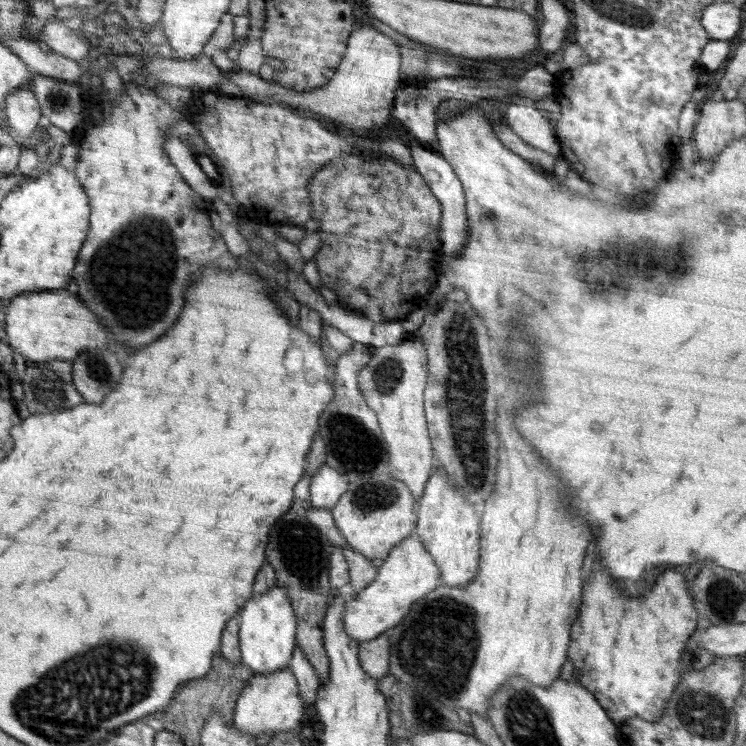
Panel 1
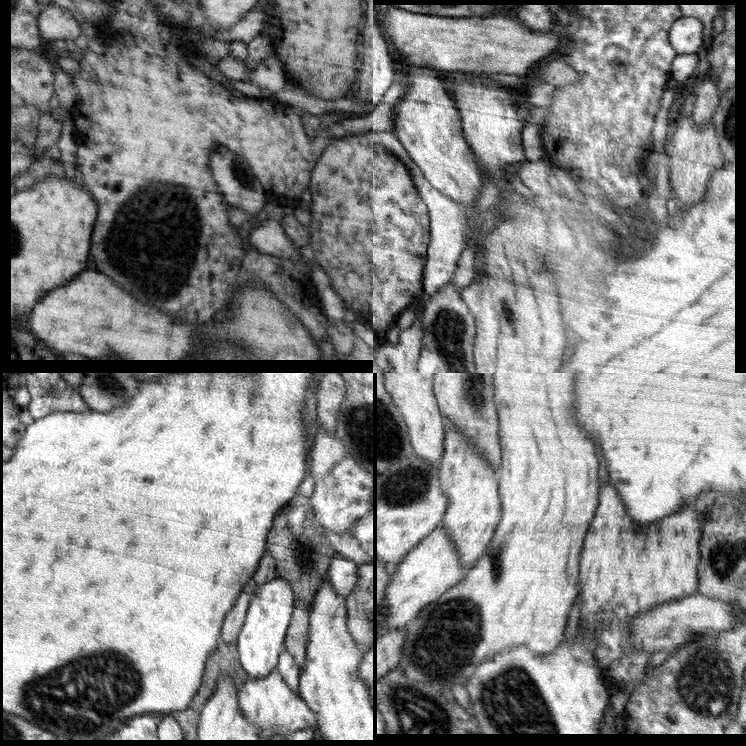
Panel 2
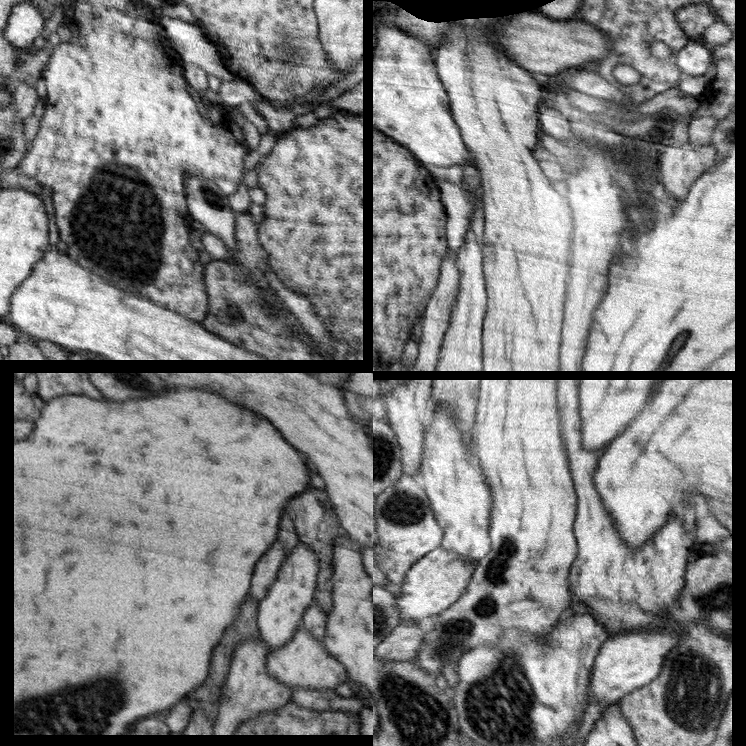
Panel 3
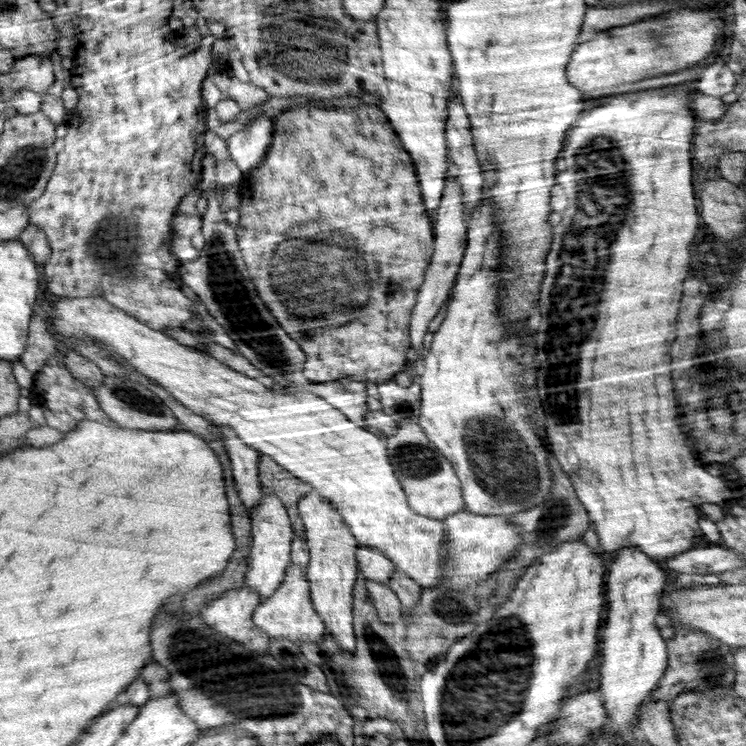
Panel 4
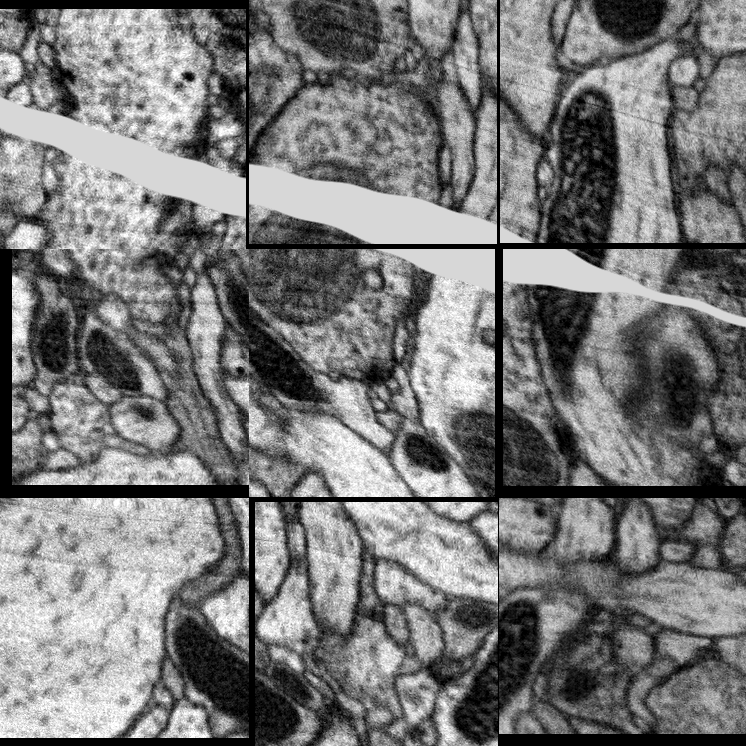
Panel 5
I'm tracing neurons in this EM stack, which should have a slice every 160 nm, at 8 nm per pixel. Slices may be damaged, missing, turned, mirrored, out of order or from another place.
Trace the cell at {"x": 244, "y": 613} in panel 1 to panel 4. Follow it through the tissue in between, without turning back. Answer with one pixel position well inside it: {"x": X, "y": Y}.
{"x": 273, "y": 530}

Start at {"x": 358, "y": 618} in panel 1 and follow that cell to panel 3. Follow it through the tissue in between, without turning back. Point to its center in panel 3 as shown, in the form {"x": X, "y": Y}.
{"x": 438, "y": 579}

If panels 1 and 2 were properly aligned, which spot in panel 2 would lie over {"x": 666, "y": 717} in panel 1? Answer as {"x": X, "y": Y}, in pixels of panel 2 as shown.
{"x": 672, "y": 702}

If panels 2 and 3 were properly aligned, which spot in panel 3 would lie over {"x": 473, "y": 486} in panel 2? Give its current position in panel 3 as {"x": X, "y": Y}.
{"x": 457, "y": 525}

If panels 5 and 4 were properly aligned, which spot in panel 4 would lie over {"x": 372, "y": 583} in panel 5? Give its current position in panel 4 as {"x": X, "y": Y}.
{"x": 367, "y": 569}

